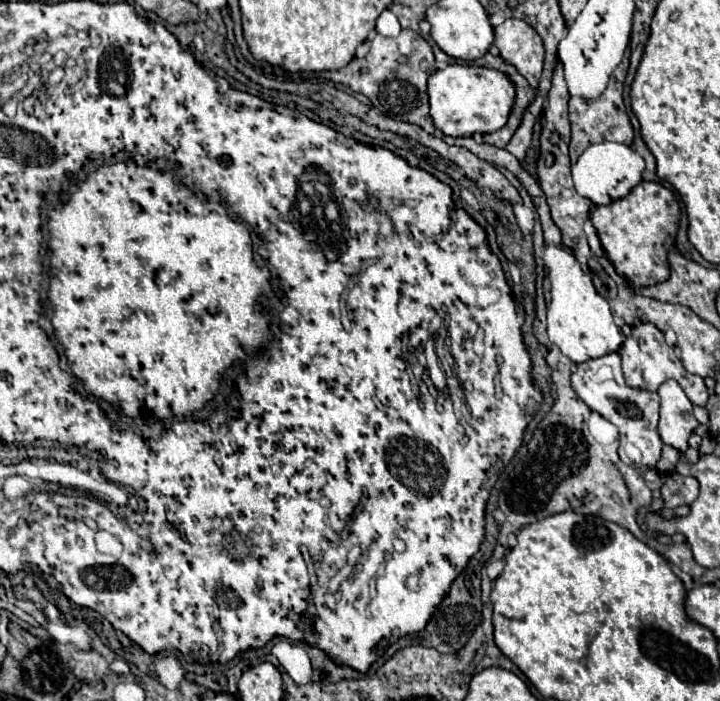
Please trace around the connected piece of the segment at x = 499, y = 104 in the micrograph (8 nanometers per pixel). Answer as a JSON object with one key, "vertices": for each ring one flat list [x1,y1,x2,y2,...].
{"vertices":[[461,63,447,65,445,69,431,73,427,93,435,127,451,137,469,137,473,133,499,131,507,123,511,107,515,103,515,85,507,73]]}

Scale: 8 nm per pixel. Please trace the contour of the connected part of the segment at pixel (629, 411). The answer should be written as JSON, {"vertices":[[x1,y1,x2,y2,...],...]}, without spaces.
{"vertices":[[617,353,603,355,599,359,585,361,577,365,577,371,571,375,571,385,579,399,583,399,589,409,601,413,605,419,615,423,619,427,619,457,627,465,651,465,661,457,661,441,657,433,657,421,659,421,659,395,649,393,645,389,633,389,625,383,623,371,621,371,621,359]]}

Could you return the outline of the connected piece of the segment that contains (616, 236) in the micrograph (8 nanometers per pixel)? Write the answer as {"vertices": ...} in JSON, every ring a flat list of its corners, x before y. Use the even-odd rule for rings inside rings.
{"vertices":[[641,181,627,197,613,201,611,205,599,205,591,213,591,221,609,261,615,265,619,275,637,287,649,287,669,277,667,253,675,243,679,217,681,207,677,195,653,181]]}

